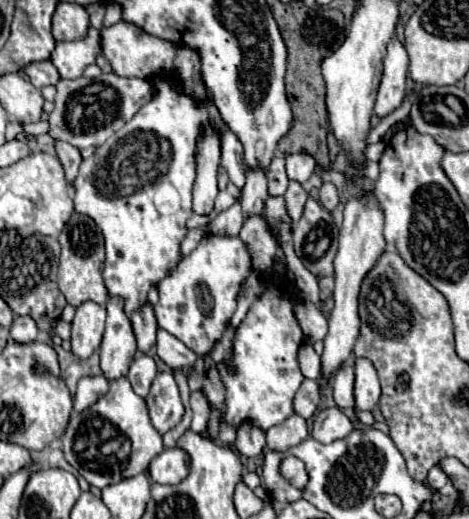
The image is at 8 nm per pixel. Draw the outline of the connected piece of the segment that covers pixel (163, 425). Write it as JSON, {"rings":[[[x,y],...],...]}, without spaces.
{"rings":[[[159,373],[145,401],[151,423],[161,435],[165,435],[183,419],[185,407],[179,397],[179,389],[173,379],[173,373]]]}

